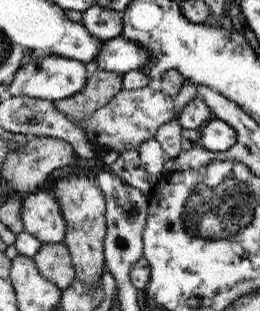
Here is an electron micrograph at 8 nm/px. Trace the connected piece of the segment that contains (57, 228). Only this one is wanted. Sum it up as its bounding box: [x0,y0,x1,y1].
[20,192,66,242]

